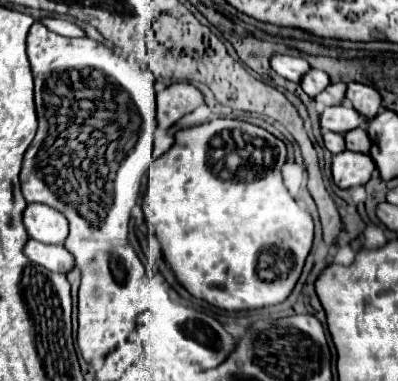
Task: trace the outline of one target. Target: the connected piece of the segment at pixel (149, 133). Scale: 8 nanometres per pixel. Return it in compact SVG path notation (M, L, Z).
M35 21L29 29L29 35L27 35L27 57L29 57L29 63L31 63L31 71L33 71L33 79L35 79L35 107L37 107L37 121L39 121L39 129L37 129L37 135L33 139L33 143L29 145L29 149L25 151L25 157L23 157L23 169L21 169L21 191L23 191L23 197L25 201L33 203L33 201L39 201L39 203L47 203L49 207L61 211L67 221L69 221L69 235L65 239L65 247L67 251L75 257L75 265L77 269L81 271L81 285L79 285L79 333L77 333L77 343L79 343L79 349L83 353L83 359L87 363L97 363L99 359L105 359L107 353L111 353L115 347L119 347L123 341L129 341L133 335L135 335L135 329L137 329L137 317L145 311L145 291L143 291L143 279L145 279L145 267L141 263L141 259L137 257L135 261L135 269L133 269L133 275L131 275L131 265L129 265L129 255L125 255L125 267L123 267L123 253L129 245L129 239L127 239L127 227L129 227L129 217L131 217L131 209L135 207L137 199L139 199L139 187L141 187L141 177L143 173L147 171L149 163L151 163L151 149L153 149L153 133L157 129L157 107L155 107L155 89L153 89L153 83L155 83L155 77L149 69L141 69L139 65L129 65L127 61L115 57L109 49L107 51L83 51L83 68L80 68L79 60L79 49L81 47L105 47L101 43L95 43L87 37L83 39L67 39L67 37L61 37L53 31L49 31L47 27L41 25L41 21Z

